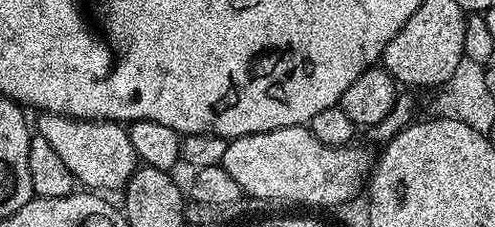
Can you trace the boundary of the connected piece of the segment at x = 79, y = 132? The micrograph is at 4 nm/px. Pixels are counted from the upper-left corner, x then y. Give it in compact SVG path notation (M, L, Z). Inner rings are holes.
M45 112L39 113L37 117L37 137L48 140L48 144L59 153L60 160L64 160L68 172L72 172L75 183L87 191L121 191L140 165L136 152L132 148L130 131L121 122L83 120Z

